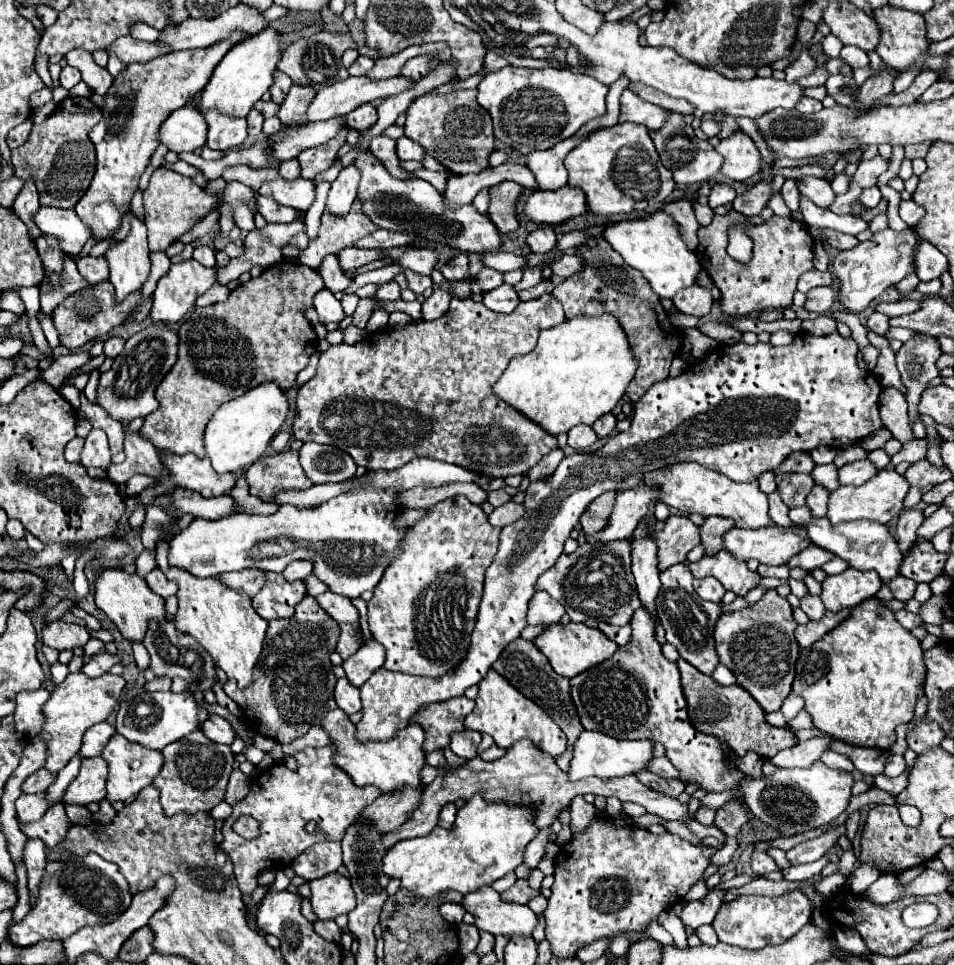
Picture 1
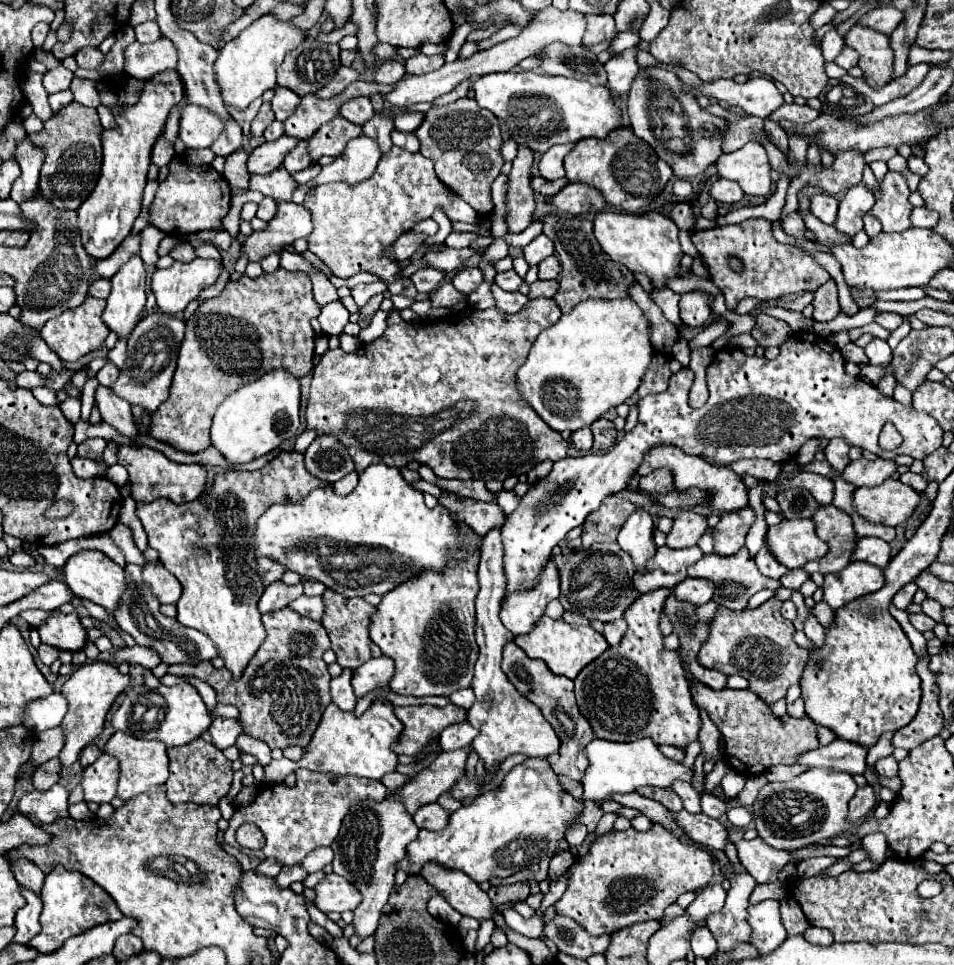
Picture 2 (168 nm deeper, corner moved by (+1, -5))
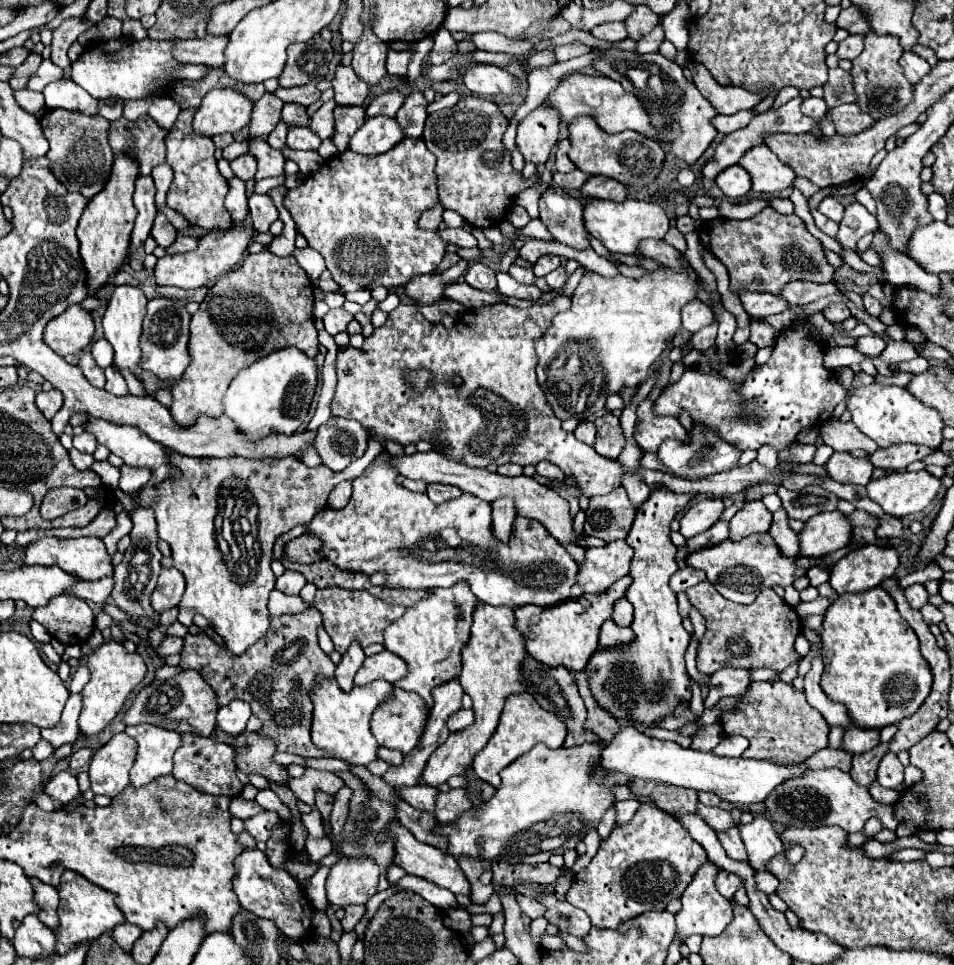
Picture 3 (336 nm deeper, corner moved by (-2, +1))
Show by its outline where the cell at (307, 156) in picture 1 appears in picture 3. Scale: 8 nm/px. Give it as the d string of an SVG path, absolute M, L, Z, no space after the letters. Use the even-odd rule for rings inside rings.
M337 105L335 107L335 135L333 143L339 151L345 151L353 133L363 125L365 109L357 105Z

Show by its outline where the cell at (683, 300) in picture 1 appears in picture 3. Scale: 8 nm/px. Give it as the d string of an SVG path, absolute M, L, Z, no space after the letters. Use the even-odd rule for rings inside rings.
M699 299L691 301L689 305L685 305L681 315L683 315L683 327L689 333L697 333L699 329L703 329L703 327L713 323L713 311Z

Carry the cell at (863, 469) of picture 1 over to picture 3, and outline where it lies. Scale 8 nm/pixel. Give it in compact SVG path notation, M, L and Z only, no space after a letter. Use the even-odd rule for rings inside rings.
M899 443L899 445L891 445L887 449L877 449L873 455L869 455L869 459L879 469L905 469L913 461L923 461L933 451L935 449L925 447L925 445Z

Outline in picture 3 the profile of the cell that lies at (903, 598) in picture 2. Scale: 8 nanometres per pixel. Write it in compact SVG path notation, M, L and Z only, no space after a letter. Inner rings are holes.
M911 585L903 593L905 593L905 597L913 609L921 609L923 605L929 603L929 593L923 585Z

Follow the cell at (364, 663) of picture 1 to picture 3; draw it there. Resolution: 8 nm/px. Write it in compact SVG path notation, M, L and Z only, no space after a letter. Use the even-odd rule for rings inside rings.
M381 651L373 657L367 657L361 665L361 669L355 675L355 685L369 685L377 679L385 679L389 683L395 683L397 679L407 675L407 663L397 657L391 651Z

